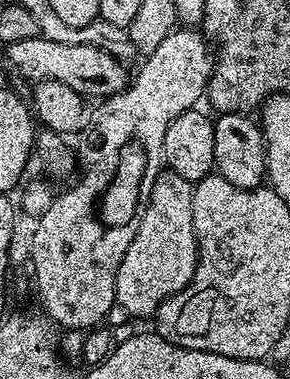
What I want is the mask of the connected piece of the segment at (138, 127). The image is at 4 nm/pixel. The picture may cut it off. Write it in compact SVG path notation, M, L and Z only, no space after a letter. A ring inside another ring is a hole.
M176 28L169 36L165 36L165 40L161 40L158 48L153 48L151 54L146 55L142 59L143 63L139 66L139 71L134 71L133 77L128 81L127 86L121 92L110 94L108 98L102 99L98 103L96 110L92 109L88 113L85 129L82 131L81 139L83 143L77 146L77 177L70 183L72 184L68 190L63 190L52 197L49 208L38 215L39 223L33 237L32 258L35 267L35 276L33 281L33 290L39 293L39 302L42 313L55 323L56 327L66 330L88 331L98 327L99 322L106 316L110 310L116 309L115 305L115 289L117 288L117 268L121 264L121 260L125 256L125 252L129 252L129 244L133 244L133 236L137 236L137 228L139 227L139 215L147 201L149 192L153 188L153 180L159 175L159 171L164 169L163 161L163 141L165 140L165 132L169 128L169 124L173 120L177 120L177 116L181 116L186 110L194 110L200 105L201 99L204 97L207 89L207 82L211 78L213 69L213 50L209 45L208 39L204 37L198 29L195 28Z

